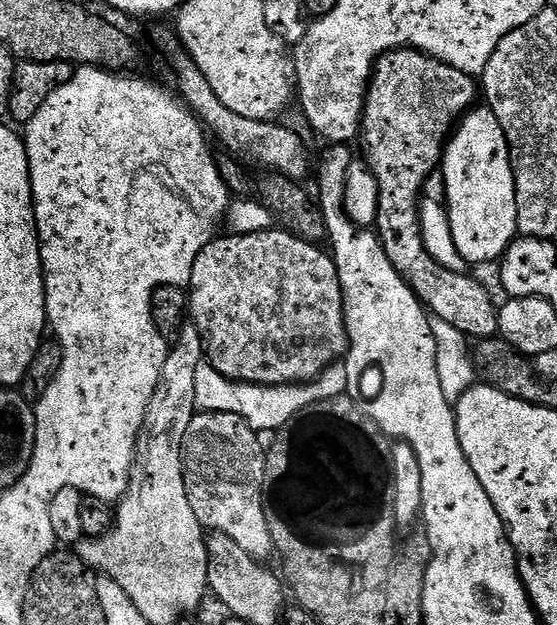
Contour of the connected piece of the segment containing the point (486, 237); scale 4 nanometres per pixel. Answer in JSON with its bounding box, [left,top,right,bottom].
[442,105,519,265]

